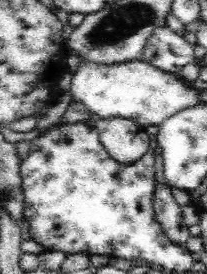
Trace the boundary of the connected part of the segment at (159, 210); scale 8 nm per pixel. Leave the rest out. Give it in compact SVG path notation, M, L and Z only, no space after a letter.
M161 152L155 156L153 207L157 222L165 231L166 237L173 243L185 245L190 236L189 226L185 224L181 205L177 203L171 193L172 187L167 183L164 175L164 158Z

